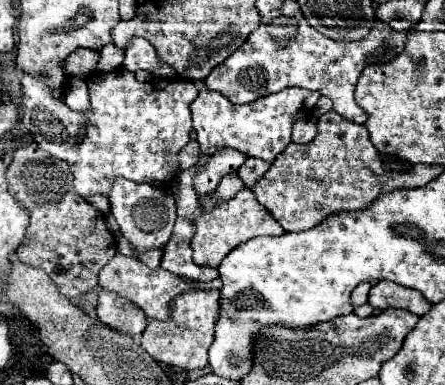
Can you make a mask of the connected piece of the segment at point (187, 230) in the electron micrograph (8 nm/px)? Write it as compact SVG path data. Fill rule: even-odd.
M177 217L171 241L163 247L163 257L161 257L161 267L175 273L175 275L185 275L195 281L209 283L217 277L215 269L205 269L197 267L193 263L193 249L191 249L191 233L195 233L195 225L187 221L187 217Z

